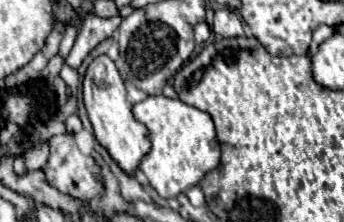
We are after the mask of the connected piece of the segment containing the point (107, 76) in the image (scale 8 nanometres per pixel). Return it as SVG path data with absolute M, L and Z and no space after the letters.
M98 56L86 70L84 76L84 106L94 126L96 140L108 150L112 160L130 176L138 170L142 158L150 152L150 138L144 124L132 116L132 104L126 98L126 86L108 56Z

